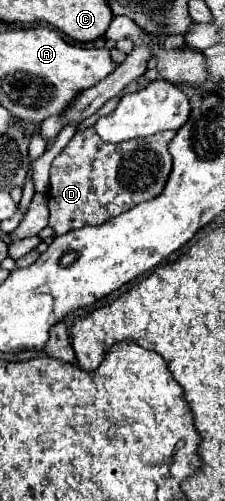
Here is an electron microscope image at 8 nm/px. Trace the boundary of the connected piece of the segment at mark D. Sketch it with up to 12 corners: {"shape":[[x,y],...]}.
{"shape":[[77,132],[51,164],[49,226],[99,226],[161,194],[173,132]]}

